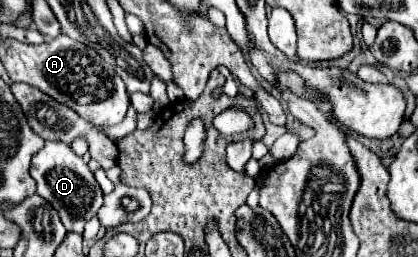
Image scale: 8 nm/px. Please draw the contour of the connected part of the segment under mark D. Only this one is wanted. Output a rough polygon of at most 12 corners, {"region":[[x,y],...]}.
{"region":[[65,143],[31,161],[37,193],[67,231],[103,203],[91,169]]}

